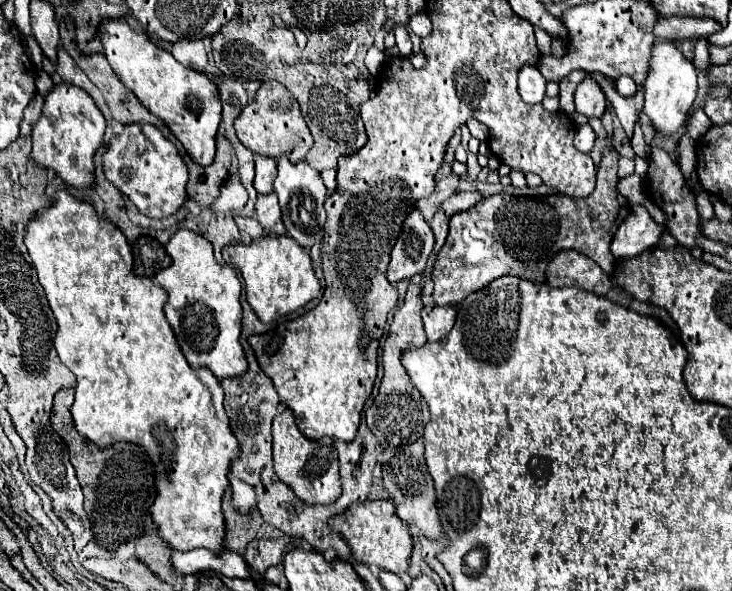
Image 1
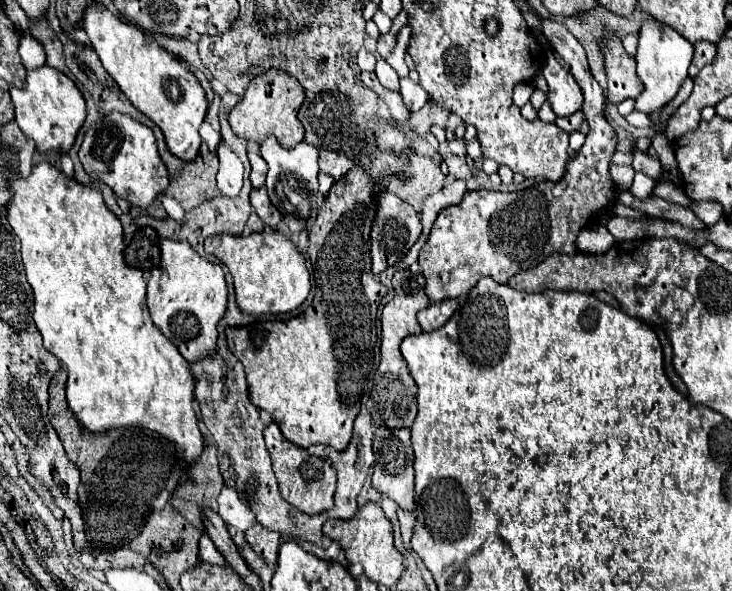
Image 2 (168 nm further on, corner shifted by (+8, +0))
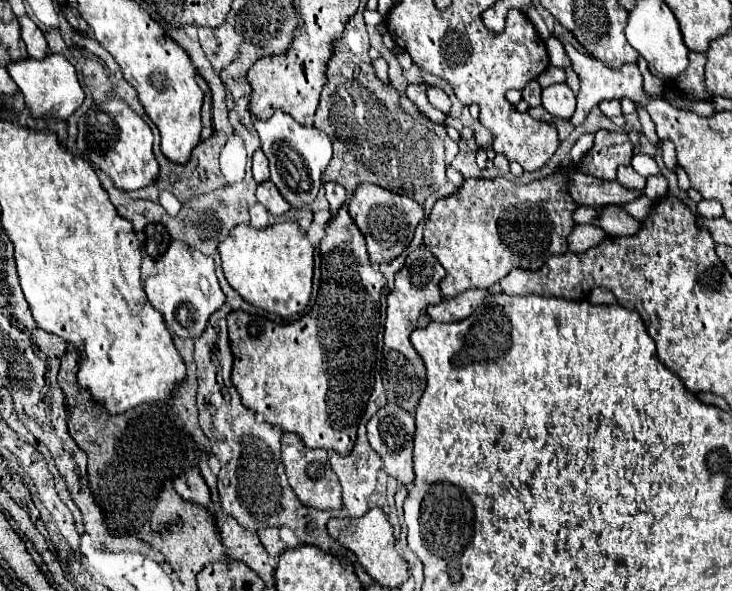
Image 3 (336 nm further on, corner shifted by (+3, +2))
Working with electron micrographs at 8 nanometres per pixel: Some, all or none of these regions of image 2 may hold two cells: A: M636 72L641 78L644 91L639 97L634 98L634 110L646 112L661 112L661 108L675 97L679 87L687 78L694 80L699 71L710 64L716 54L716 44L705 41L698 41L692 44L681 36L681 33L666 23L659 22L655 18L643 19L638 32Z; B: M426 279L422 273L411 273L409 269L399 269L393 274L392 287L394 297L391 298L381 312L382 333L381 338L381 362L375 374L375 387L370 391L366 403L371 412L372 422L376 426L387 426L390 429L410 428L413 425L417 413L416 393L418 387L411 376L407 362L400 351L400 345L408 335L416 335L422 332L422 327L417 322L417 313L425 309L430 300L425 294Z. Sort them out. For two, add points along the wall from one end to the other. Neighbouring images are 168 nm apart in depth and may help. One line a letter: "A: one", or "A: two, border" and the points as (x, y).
A: two, border (694, 44), (692, 59), (687, 70), (688, 77)
B: one

